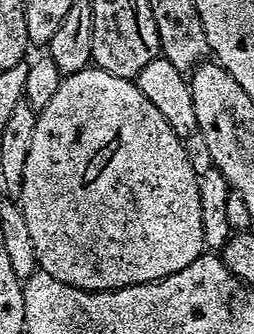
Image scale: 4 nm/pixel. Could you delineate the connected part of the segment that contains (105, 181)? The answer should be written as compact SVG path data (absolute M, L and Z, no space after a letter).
M81 66L65 75L61 79L56 93L48 100L48 104L44 108L39 109L36 117L36 125L34 126L34 134L30 143L29 153L26 155L24 182L21 184L21 192L18 195L18 204L26 218L26 226L30 226L30 234L37 253L41 257L44 256L48 260L53 260L56 264L72 264L75 260L101 260L104 264L129 264L132 268L148 268L151 264L164 264L167 260L179 261L181 258L191 257L193 254L201 251L204 244L204 231L202 230L202 198L200 197L200 178L198 169L192 162L191 156L188 155L188 150L185 141L182 139L181 133L175 132L170 122L162 114L162 110L156 108L154 102L146 96L135 79L127 80L124 76L115 76L112 72L107 72L104 68L88 68L92 66Z

